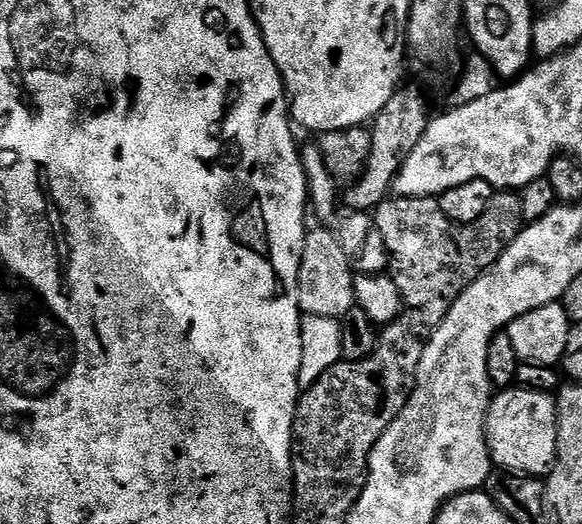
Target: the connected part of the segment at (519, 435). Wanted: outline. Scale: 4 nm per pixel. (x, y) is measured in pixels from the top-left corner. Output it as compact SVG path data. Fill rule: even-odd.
M517 385L502 389L491 398L486 414L486 444L495 468L516 471L520 475L545 477L556 457L556 437L558 436L558 401L551 392L533 391Z

